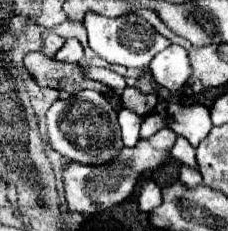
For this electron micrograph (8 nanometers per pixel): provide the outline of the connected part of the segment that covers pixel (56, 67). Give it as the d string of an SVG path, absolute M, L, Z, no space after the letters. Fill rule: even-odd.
M29 53L23 63L25 63L25 69L31 71L39 87L53 87L69 95L75 95L83 89L95 89L99 93L109 91L109 87L105 87L103 83L87 79L81 65L61 63L57 59L45 57L43 53Z

